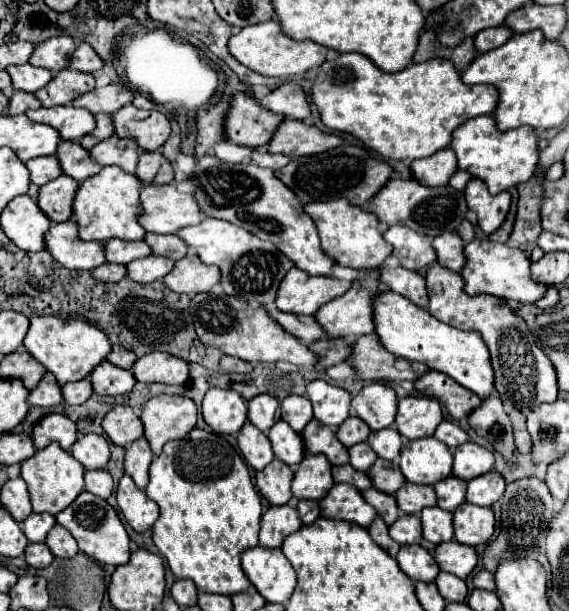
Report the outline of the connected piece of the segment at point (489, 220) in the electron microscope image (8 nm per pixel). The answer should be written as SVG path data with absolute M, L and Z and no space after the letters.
M470 178L464 194L466 194L468 208L474 210L478 216L478 226L482 228L482 232L492 234L494 230L498 230L502 226L502 222L506 220L506 214L510 210L510 202L512 202L510 192L492 196L486 190L484 182L478 182L478 178Z

